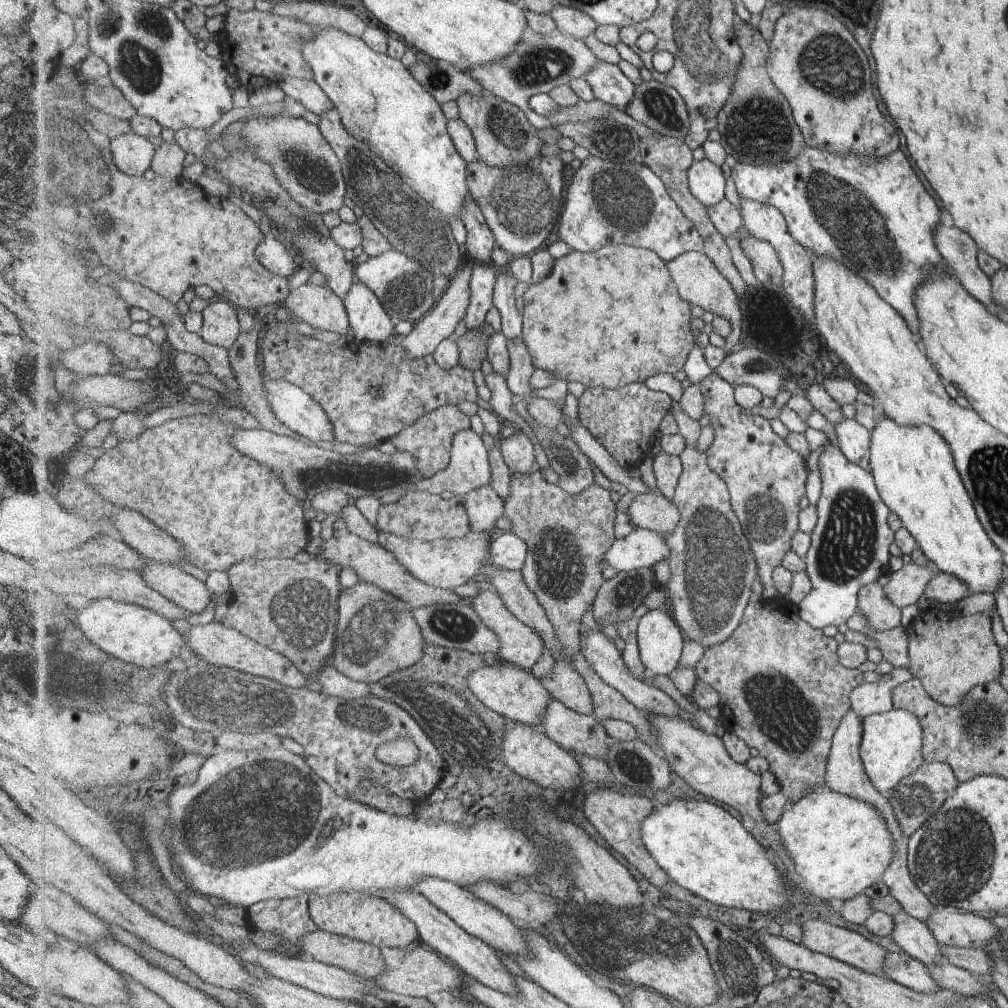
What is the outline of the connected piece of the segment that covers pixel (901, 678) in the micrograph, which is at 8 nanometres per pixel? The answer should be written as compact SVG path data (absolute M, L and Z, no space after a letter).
M895 667L879 683L861 684L850 698L852 710L861 718L880 714L892 708L891 690L903 682L908 682L913 676L907 668Z

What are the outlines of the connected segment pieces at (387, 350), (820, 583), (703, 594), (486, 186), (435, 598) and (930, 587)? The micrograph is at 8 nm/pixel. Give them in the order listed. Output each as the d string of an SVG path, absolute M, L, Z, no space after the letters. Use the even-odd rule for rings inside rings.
M277 322L267 328L267 334L261 340L263 373L277 379L282 377L293 385L303 388L307 394L315 398L324 407L336 430L336 438L341 443L374 448L384 441L391 441L406 427L411 427L421 416L441 406L457 405L464 400L487 406L477 394L473 371L465 369L462 365L445 371L437 365L433 355L411 359L402 344L387 342L383 345L371 345L369 342L354 339L326 344L303 336L299 332L292 330L285 332L281 327L276 332L272 332L275 325L282 324Z
M827 440L821 453L819 467L822 476L822 492L818 501L819 521L812 535L812 546L806 557L806 572L812 583L811 593L799 604L801 619L815 629L845 624L858 612L860 593L864 587L873 585L881 578L881 572L889 560L889 544L893 532L886 523L888 509L881 501L880 493L872 472L852 464L839 446L832 446Z
M679 402L672 406L671 414L678 424L679 433L688 441L685 452L680 455L684 463L684 474L678 483L673 502L682 513L677 529L666 536L670 549L668 559L671 575L666 586L673 602L672 615L685 636L700 641L706 648L725 642L744 621L745 610L754 599L753 586L761 582L760 567L753 555L751 542L746 538L740 519L732 508L728 484L708 466L707 452L699 452L697 438L701 436L701 424L683 413Z
M477 160L468 166L470 194L484 213L496 237L497 245L507 255L517 258L532 257L545 248L545 242L549 242L553 230L561 226L565 212L565 168L561 178L563 186L551 188L551 176L549 178L545 178L545 174L535 176L532 161L507 167L489 167L481 160Z
M348 531L345 536L335 536L335 538L331 537L324 540L321 547L321 556L341 569L353 569L360 581L366 581L377 586L384 592L405 602L411 608L438 603L454 604L458 603L457 600L461 598L452 589L436 588L414 578L391 552L388 552L379 543L371 543L369 540L363 539L360 533Z
M937 572L925 586L921 600L931 604L953 604L967 595L965 586L950 575Z

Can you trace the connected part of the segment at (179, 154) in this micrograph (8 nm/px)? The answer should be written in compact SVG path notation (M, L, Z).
M177 142L157 143L156 158L152 170L161 178L175 182L182 178L185 152Z

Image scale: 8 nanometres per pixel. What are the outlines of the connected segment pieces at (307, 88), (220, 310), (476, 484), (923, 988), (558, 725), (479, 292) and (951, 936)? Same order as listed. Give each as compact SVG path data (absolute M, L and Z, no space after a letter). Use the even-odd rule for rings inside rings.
M314 78L284 79L279 86L292 100L301 102L311 113L324 114L333 105Z
M225 300L213 302L202 312L204 326L202 338L211 345L218 345L227 350L233 348L240 338L238 308Z
M473 430L460 431L451 446L451 460L449 466L441 472L437 472L431 478L423 478L414 486L414 491L425 491L429 494L439 495L442 491L449 491L454 496L465 496L469 492L489 487L492 485L492 467L490 454L483 442L482 436L475 434Z
M887 951L881 974L917 993L933 993L939 989L929 977L925 966L904 953Z
M553 698L540 728L565 751L607 760L611 738L606 726L593 715L577 713Z
M479 263L474 267L470 281L472 298L465 319L469 329L477 329L485 323L485 316L494 307L494 289L499 276L499 269L493 264Z
M936 908L924 924L938 944L951 947L983 949L999 931L989 919L967 912L951 914Z

